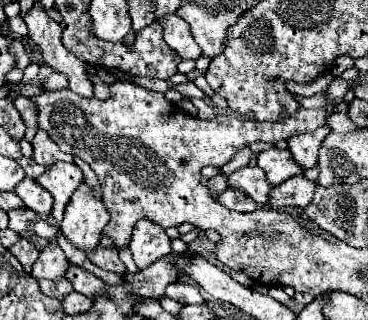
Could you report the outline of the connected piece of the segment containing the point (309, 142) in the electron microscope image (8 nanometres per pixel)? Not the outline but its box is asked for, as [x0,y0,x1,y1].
[288,126,330,168]

